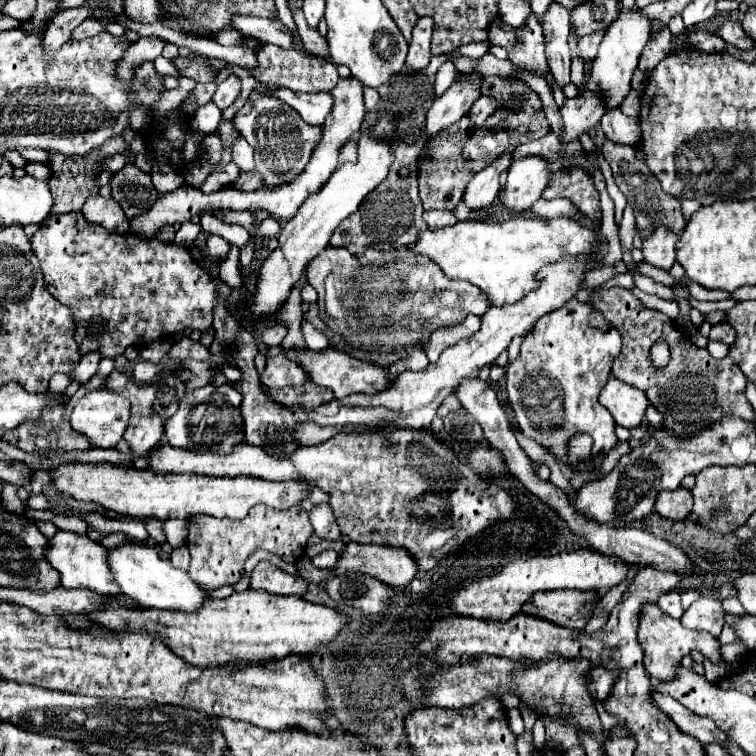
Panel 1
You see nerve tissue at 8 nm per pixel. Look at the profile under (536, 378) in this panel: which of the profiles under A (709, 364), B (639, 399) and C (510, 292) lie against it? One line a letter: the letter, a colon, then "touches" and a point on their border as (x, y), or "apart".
A: touches (614, 327)
B: touches (603, 405)
C: apart

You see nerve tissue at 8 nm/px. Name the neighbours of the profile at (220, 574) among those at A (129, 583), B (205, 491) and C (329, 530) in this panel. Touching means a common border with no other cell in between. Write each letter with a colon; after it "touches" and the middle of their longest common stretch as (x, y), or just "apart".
A: touches (195, 581)
B: touches (246, 514)
C: touches (311, 523)

